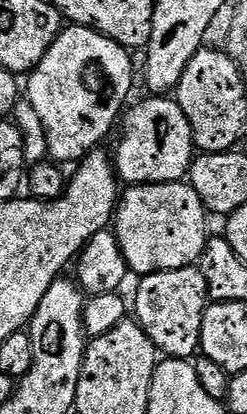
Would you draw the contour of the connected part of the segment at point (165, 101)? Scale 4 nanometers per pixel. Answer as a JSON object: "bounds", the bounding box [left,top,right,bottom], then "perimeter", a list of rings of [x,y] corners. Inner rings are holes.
{"bounds":[112,94,196,186],"perimeter":[[[162,94],[149,98],[151,100],[140,101],[131,112],[129,109],[125,113],[126,133],[118,144],[118,153],[115,151],[112,156],[119,181],[126,186],[185,181],[196,155],[192,126],[188,126],[188,118],[184,118],[184,110],[180,110],[177,99]]]}

